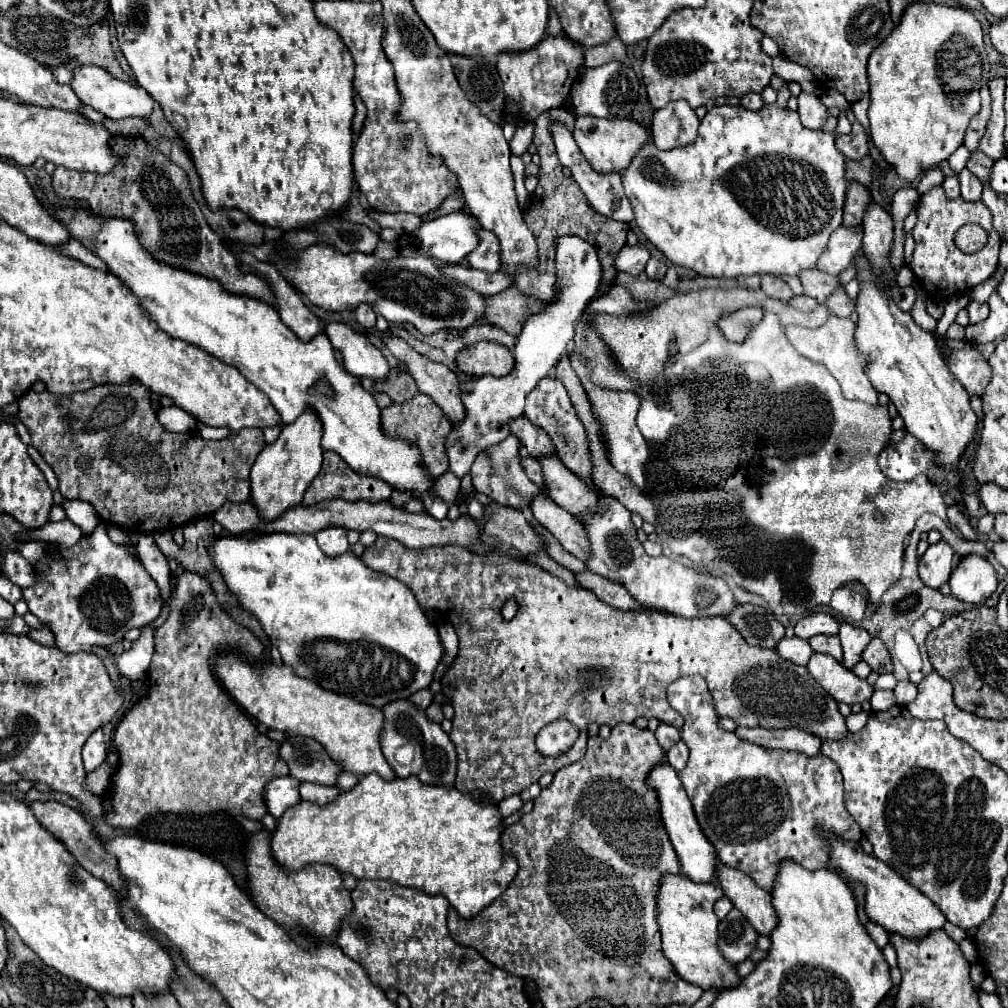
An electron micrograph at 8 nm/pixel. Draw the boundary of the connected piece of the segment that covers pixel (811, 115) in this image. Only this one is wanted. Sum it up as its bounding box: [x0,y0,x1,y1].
[798,93,828,129]

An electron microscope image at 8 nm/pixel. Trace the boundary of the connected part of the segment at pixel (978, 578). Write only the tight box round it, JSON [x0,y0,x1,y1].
[948,555,998,605]

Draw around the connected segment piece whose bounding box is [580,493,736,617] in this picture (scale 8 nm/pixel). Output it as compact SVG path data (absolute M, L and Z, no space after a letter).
M598 493L598 505L602 505L600 515L588 515L590 521L584 517L580 519L592 545L590 555L586 559L586 565L592 573L624 585L642 605L668 611L672 615L712 617L726 615L728 611L732 611L736 599L722 577L700 573L674 559L646 555L642 543L636 537L636 527L630 521L630 511L618 499L602 493Z

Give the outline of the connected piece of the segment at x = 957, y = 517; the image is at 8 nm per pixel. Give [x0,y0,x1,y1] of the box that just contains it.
[948,503,976,541]

